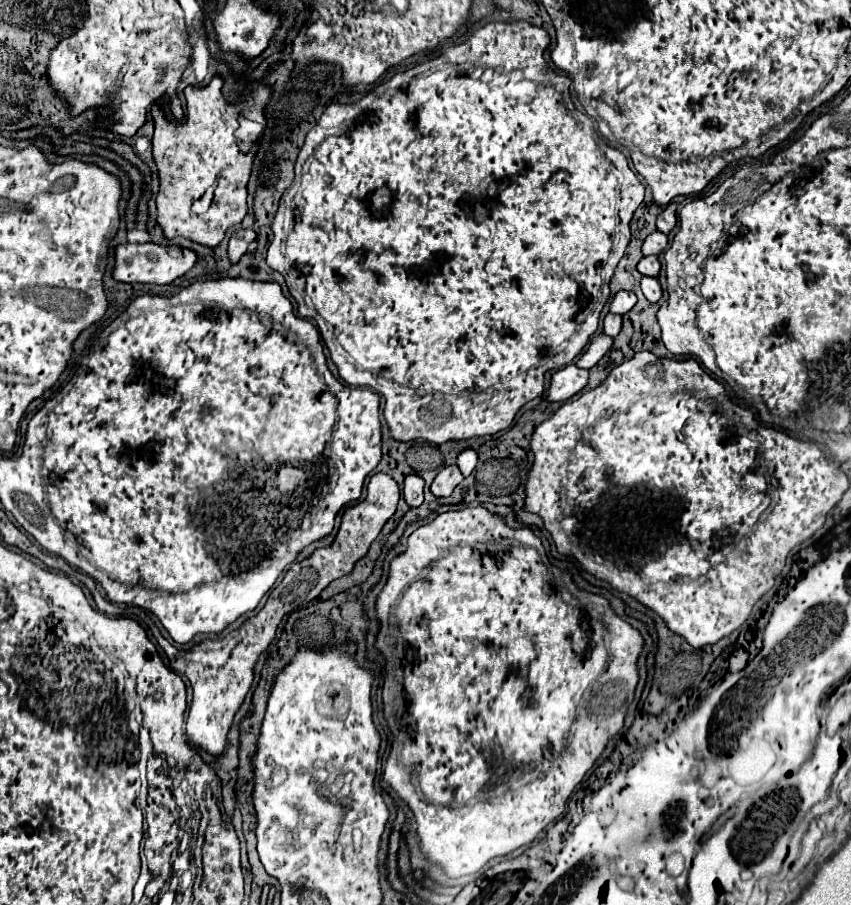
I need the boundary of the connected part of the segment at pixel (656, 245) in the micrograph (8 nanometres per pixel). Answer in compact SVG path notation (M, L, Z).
M656 230L656 232L652 232L652 234L644 240L642 252L644 252L644 256L650 256L650 254L662 254L662 252L666 250L666 246L668 246L668 236Z

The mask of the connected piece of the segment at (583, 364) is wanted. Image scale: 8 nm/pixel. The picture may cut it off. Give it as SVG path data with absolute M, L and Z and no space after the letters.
M600 332L600 334L596 334L592 340L590 340L590 344L586 346L586 350L582 352L582 356L578 358L578 366L580 368L592 368L594 364L598 364L602 358L604 358L604 354L612 348L612 344L614 344L614 340L608 336L608 334L604 334L604 332Z

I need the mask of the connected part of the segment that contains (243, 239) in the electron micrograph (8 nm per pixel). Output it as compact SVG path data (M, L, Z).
M250 228L248 230L238 230L238 232L232 234L232 238L228 242L228 256L230 256L232 264L236 264L244 256L248 244L254 242L254 240L256 240L256 232L250 230Z

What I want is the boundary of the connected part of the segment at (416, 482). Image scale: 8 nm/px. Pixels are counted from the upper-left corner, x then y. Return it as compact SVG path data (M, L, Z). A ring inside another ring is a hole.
M418 474L406 476L406 480L404 480L404 500L406 500L408 506L416 508L416 506L422 504L422 500L424 500L424 492L422 490L424 490L422 476L418 476Z

